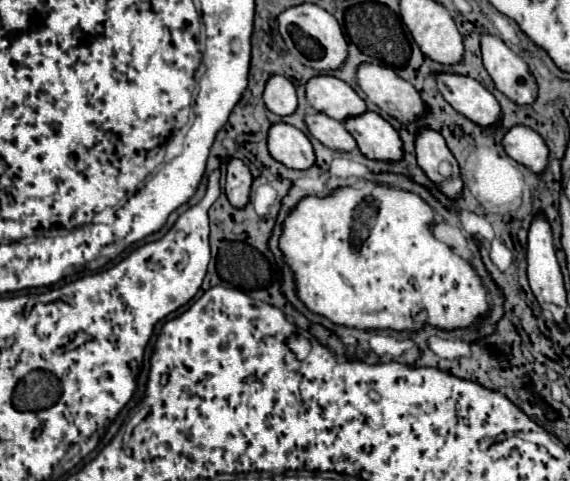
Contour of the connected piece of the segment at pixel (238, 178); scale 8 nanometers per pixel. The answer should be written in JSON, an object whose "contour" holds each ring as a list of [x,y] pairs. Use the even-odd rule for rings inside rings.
{"contour":[[[231,160],[227,166],[225,194],[235,208],[245,208],[249,204],[251,184],[253,184],[253,176],[249,168],[241,160]]]}

